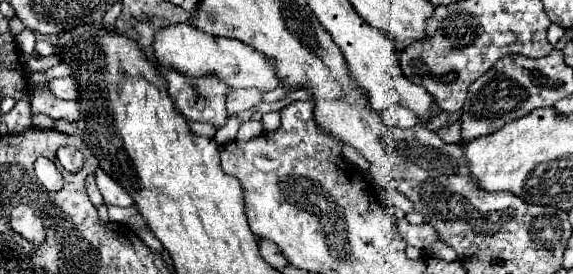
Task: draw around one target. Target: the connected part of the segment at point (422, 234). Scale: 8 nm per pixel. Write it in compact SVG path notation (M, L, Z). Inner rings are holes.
M401 218L401 220L397 220L397 228L399 228L399 234L401 234L411 246L417 246L417 248L427 248L427 246L431 246L433 242L439 240L437 230L435 230L431 224L413 226L413 224L409 224L405 218Z

